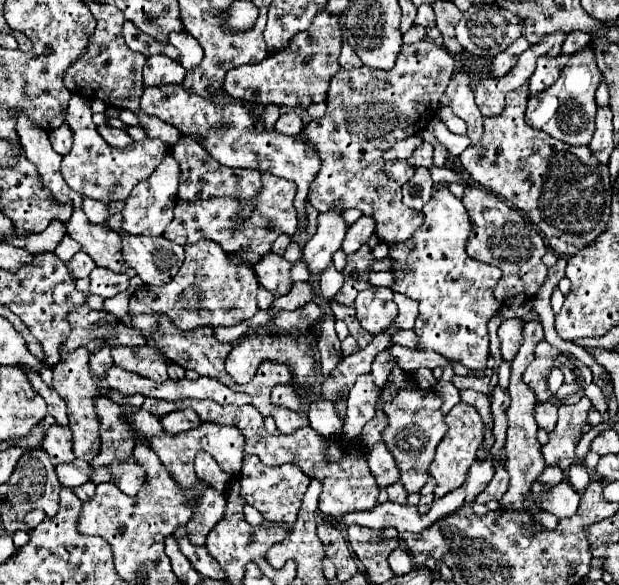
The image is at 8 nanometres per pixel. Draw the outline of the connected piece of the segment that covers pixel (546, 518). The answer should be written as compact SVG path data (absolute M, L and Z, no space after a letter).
M529 499L525 501L525 506L526 508L532 510L534 518L542 525L544 525L544 527L546 527L548 530L554 530L556 528L558 524L558 518L555 515L538 509Z

